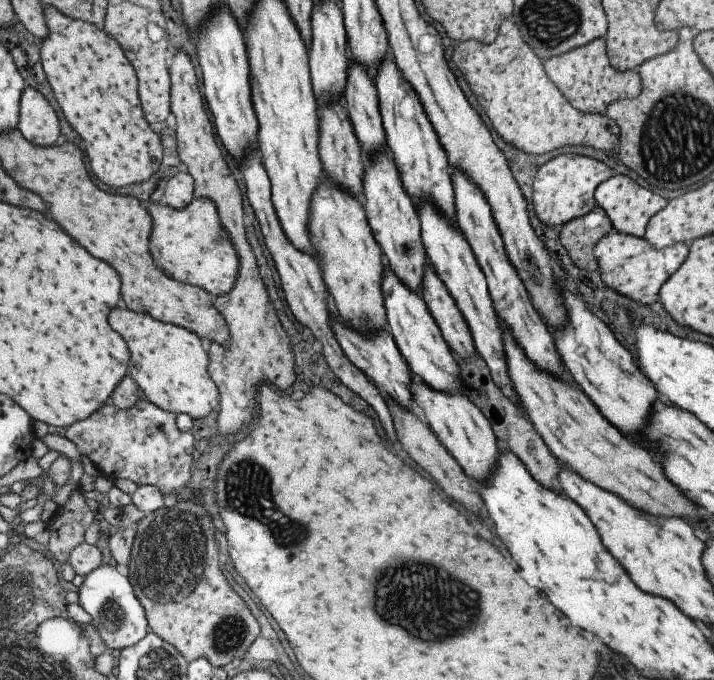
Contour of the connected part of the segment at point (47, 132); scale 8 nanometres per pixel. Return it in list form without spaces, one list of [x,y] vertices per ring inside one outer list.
[[[30,86],[22,90],[18,102],[16,129],[33,144],[46,147],[61,139],[57,116],[43,95]]]

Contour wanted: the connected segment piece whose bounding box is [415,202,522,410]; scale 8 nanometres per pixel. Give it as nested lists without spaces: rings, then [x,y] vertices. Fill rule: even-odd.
[[[421,202],[421,204],[415,204],[415,208],[417,208],[420,237],[423,240],[426,258],[448,293],[453,297],[456,307],[465,319],[477,356],[483,359],[490,372],[491,380],[497,385],[503,396],[508,398],[519,410],[522,410],[518,394],[513,390],[512,380],[508,377],[498,316],[492,308],[489,296],[487,296],[485,277],[477,268],[477,262],[469,250],[469,244],[463,240],[463,235],[458,227],[449,226],[450,222],[441,214],[437,214],[437,210],[433,206],[429,206],[427,202]]]

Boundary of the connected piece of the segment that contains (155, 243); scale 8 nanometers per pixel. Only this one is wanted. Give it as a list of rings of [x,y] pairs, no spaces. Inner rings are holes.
[[[194,197],[183,208],[174,209],[160,202],[148,206],[152,227],[149,252],[162,273],[177,282],[201,287],[211,298],[229,292],[238,269],[238,256],[226,232],[220,225],[211,199]]]

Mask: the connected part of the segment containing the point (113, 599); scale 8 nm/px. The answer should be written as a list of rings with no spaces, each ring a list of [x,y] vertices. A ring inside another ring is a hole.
[[[109,564],[99,565],[84,576],[77,590],[77,604],[92,618],[91,624],[100,635],[107,650],[121,650],[139,642],[148,632],[144,608],[134,595],[128,577]]]

